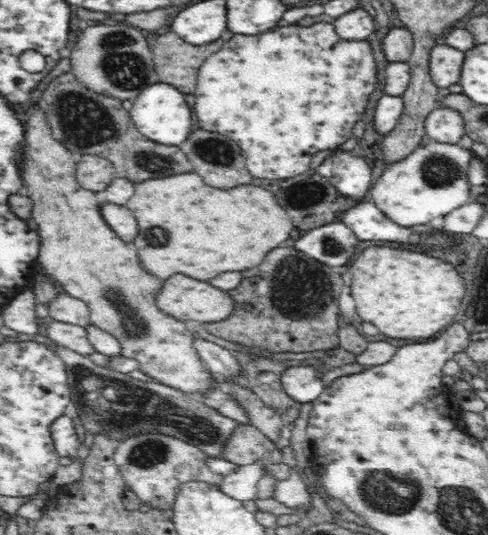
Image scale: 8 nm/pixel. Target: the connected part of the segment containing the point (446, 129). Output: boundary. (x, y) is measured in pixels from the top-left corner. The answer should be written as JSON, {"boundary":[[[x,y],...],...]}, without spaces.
{"boundary":[[[438,107],[425,117],[425,133],[441,143],[458,144],[465,133],[465,120],[461,113],[448,108]]]}

